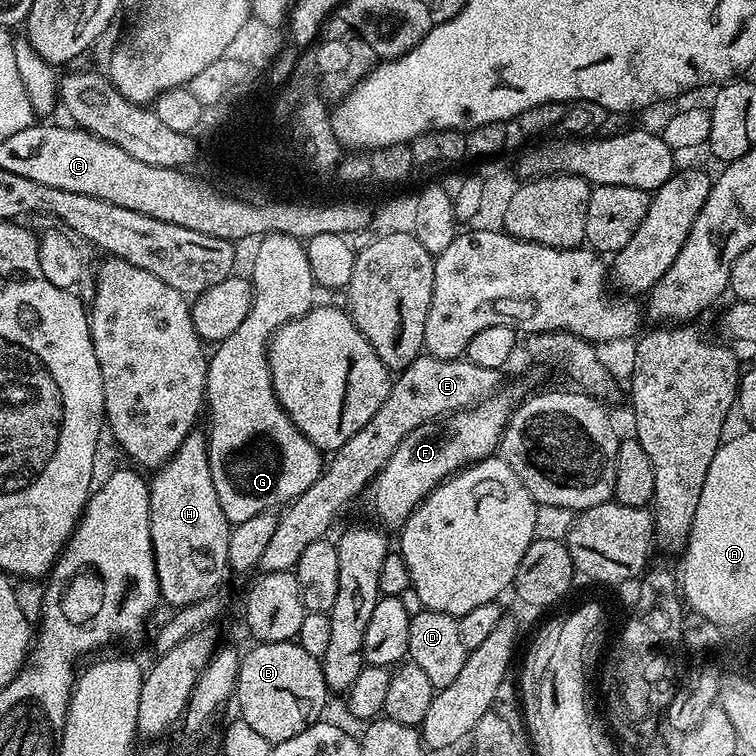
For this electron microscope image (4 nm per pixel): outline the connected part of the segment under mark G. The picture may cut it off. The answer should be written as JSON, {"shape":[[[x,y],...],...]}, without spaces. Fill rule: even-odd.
{"shape":[[[270,232],[259,237],[256,257],[252,260],[252,305],[250,314],[242,318],[238,330],[230,338],[215,345],[216,353],[207,357],[208,386],[206,389],[206,416],[208,412],[208,457],[210,478],[214,478],[214,490],[218,494],[218,506],[226,514],[229,525],[246,522],[254,514],[287,506],[297,500],[320,476],[322,471],[321,449],[316,448],[300,433],[288,417],[288,411],[278,402],[268,369],[268,342],[282,325],[296,320],[314,307],[312,291],[317,291],[316,279],[312,277],[310,262],[301,241],[281,232]]]}

